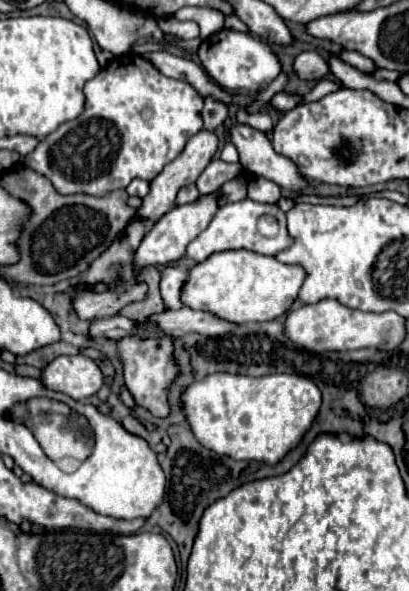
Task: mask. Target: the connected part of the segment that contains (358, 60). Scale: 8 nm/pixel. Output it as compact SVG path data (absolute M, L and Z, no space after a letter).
M341 49L339 53L331 53L333 57L337 57L337 59L341 59L341 61L345 61L345 63L349 63L349 65L353 65L355 69L359 69L359 71L363 71L363 73L371 73L373 69L375 69L375 65L373 65L373 61L371 59L367 59L367 57L363 57L361 53L357 53L357 51L349 51L349 49Z

